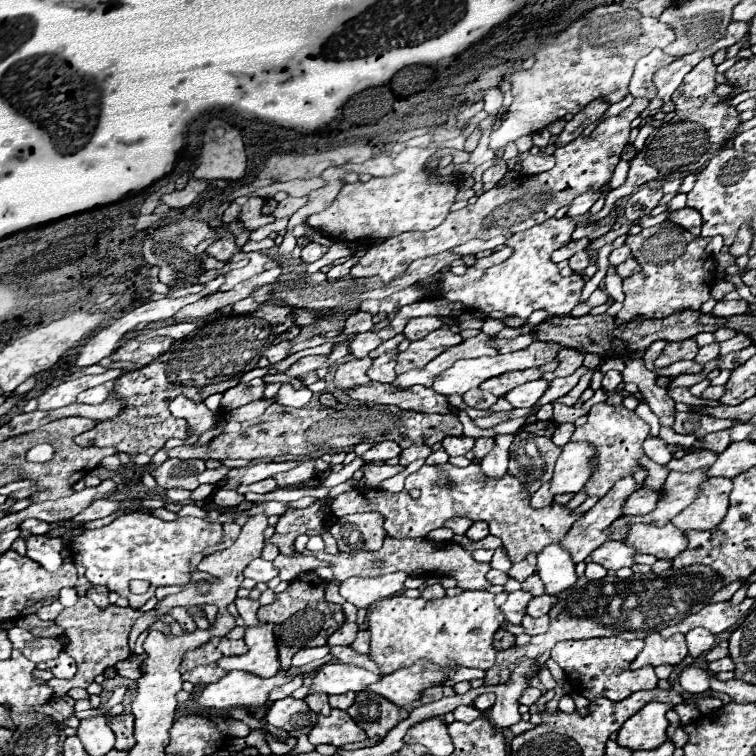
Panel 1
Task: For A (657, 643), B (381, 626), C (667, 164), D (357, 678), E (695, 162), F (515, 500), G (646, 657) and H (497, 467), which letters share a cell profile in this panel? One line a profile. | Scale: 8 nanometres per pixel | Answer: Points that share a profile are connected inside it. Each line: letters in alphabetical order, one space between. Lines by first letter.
A G
B
C E
D
F
H

